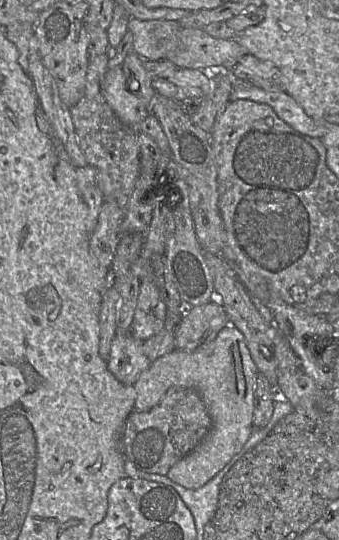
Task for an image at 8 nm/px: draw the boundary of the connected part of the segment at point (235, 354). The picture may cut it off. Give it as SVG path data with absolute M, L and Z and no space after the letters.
M228 325L210 342L193 351L174 349L151 362L140 374L133 385L137 392L135 411L149 411L160 403L169 389L183 387L200 394L212 419L211 429L201 443L168 471L171 481L190 490L201 488L243 449L254 429L254 390L258 373L243 334Z

